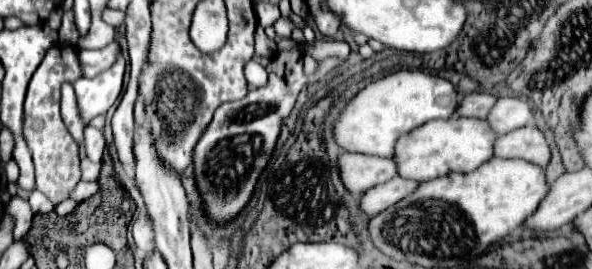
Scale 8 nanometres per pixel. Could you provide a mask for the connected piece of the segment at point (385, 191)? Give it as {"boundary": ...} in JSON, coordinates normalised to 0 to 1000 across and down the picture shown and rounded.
{"boundary":[[[666,658],[662,673],[652,673],[649,688],[635,688],[635,703],[622,703],[622,717],[611,725],[608,770],[615,792],[625,807],[645,792],[649,777],[669,762],[672,747],[686,740],[709,695],[706,673],[699,665],[682,665],[682,658]]]}

